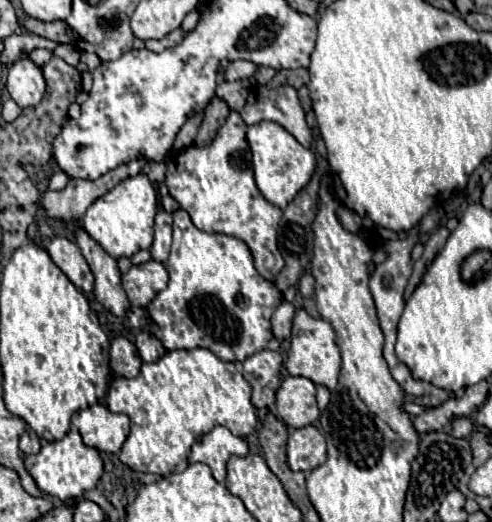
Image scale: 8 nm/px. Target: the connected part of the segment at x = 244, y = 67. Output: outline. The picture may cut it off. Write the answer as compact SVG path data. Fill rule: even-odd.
M231 61L227 65L227 69L223 71L227 81L235 81L235 79L249 79L259 67L251 61Z

